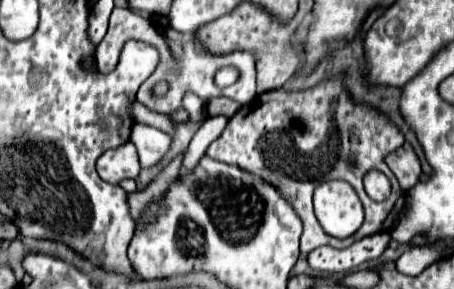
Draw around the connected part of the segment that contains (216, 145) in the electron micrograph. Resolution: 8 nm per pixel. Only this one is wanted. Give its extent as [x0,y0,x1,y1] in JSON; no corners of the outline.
[206,78,404,254]

